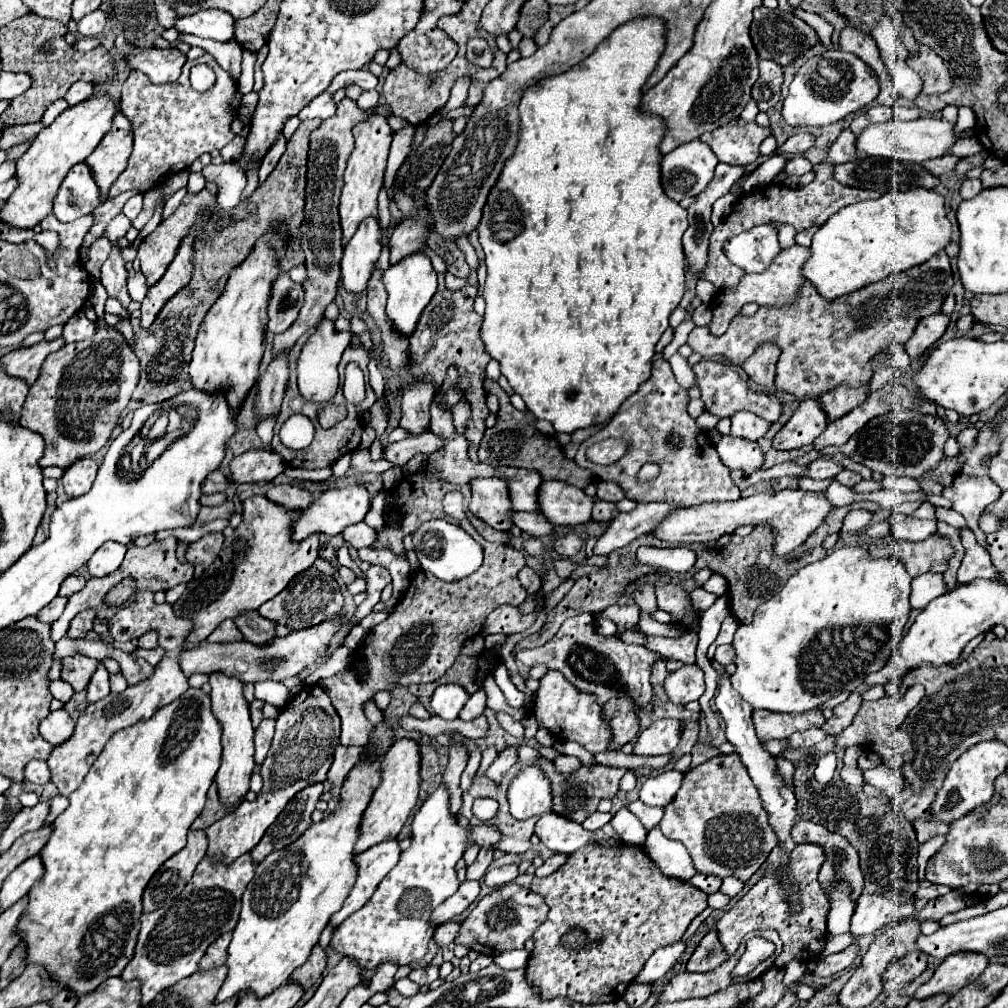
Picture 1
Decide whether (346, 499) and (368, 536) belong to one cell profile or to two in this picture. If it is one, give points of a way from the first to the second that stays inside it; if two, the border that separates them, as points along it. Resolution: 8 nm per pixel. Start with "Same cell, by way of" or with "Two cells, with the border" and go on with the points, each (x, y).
Two cells, with the border (342, 533), (348, 526), (358, 524), (358, 522), (364, 521)

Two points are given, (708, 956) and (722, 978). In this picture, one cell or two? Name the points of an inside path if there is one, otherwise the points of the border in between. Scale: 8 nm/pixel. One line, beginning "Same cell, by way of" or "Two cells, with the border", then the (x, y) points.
Two cells, with the border (686, 971), (691, 973), (706, 973), (717, 970), (718, 966), (721, 966), (727, 960), (727, 957)

